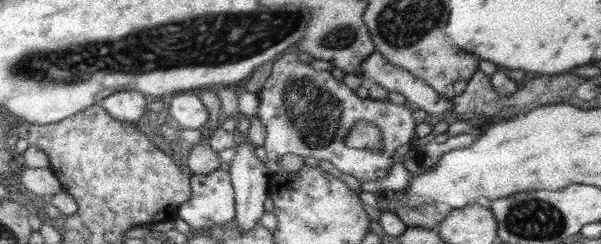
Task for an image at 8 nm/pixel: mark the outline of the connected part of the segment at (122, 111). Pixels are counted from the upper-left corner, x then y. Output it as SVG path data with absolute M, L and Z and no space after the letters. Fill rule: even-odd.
M136 90L120 91L105 97L100 105L116 120L132 123L144 115L146 105L150 105L150 98Z

